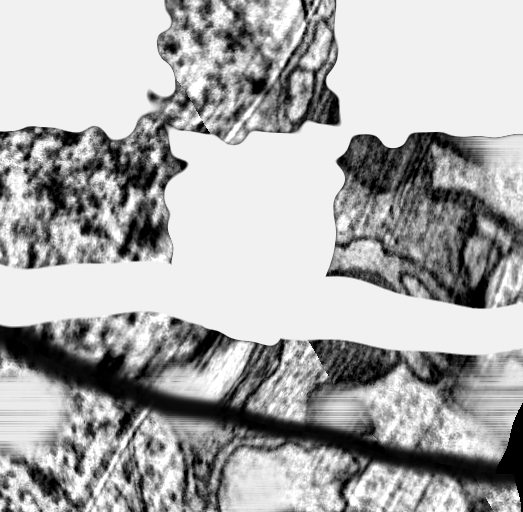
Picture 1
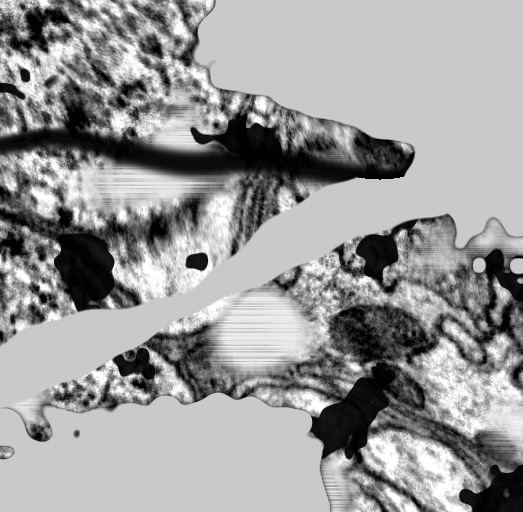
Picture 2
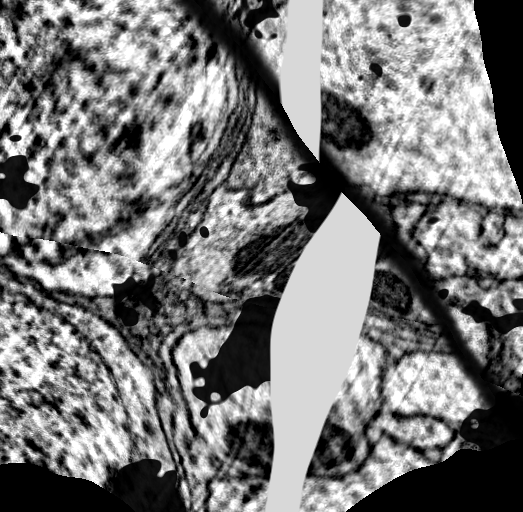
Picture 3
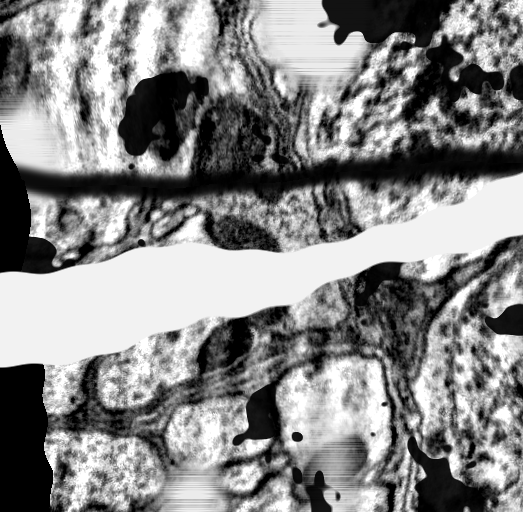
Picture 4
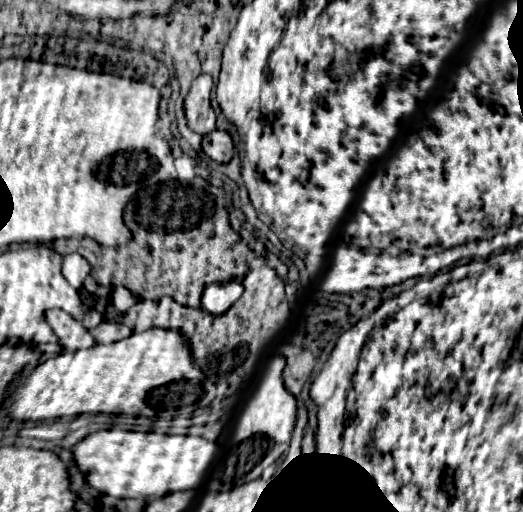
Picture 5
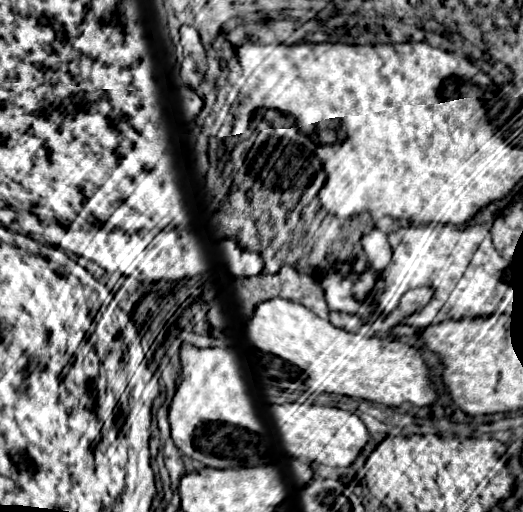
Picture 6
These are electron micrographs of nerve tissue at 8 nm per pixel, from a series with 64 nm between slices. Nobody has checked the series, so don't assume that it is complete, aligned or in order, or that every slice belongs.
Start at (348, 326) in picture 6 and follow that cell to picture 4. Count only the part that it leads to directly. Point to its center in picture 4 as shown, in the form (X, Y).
(168, 223)

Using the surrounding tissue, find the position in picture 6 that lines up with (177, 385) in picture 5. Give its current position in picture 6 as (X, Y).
(279, 359)

